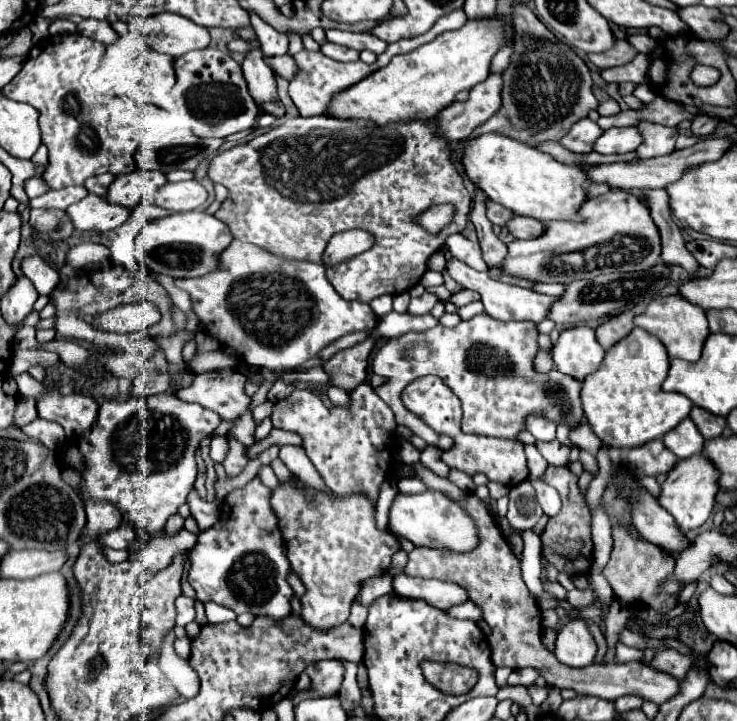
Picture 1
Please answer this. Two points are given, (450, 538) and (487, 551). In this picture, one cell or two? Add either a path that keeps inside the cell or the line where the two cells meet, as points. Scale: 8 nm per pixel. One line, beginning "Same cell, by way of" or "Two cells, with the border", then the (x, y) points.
Two cells, with the border (416, 548), (424, 547), (427, 549), (450, 551), (456, 554), (467, 554), (479, 546), (480, 537), (477, 522), (466, 512), (465, 507), (460, 502)

